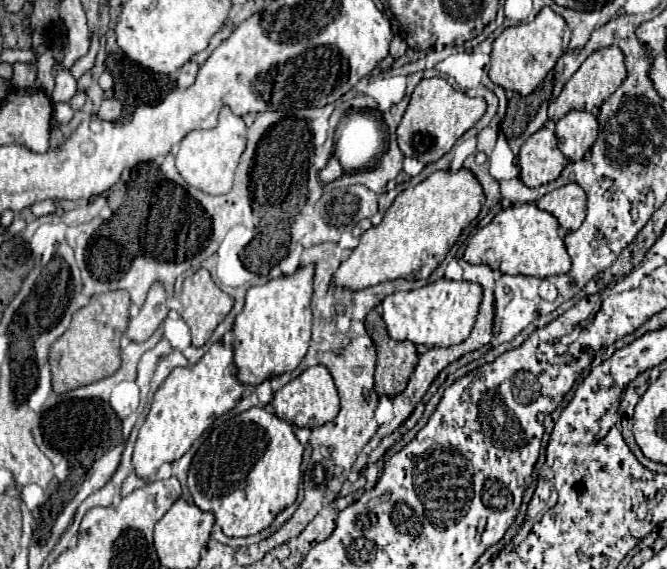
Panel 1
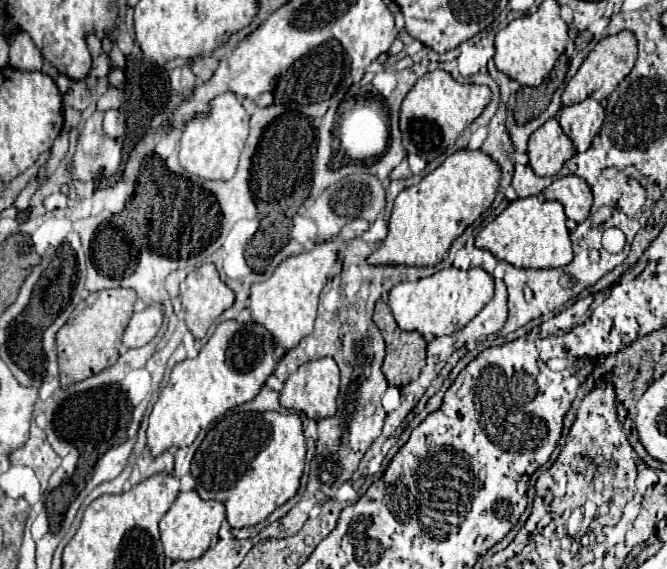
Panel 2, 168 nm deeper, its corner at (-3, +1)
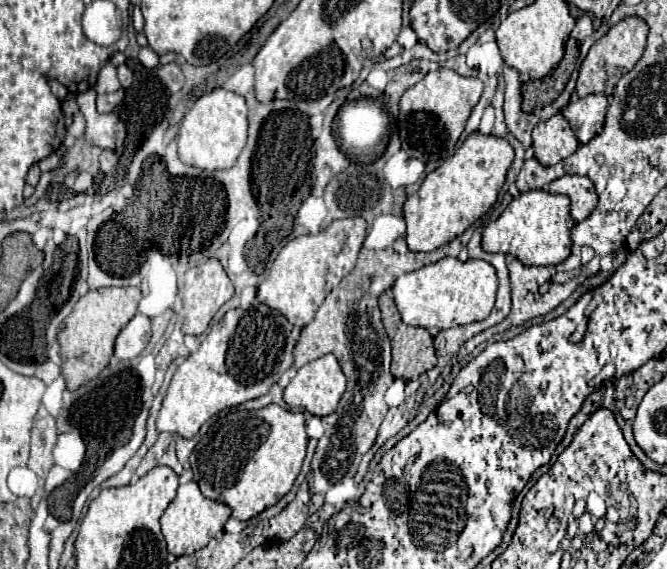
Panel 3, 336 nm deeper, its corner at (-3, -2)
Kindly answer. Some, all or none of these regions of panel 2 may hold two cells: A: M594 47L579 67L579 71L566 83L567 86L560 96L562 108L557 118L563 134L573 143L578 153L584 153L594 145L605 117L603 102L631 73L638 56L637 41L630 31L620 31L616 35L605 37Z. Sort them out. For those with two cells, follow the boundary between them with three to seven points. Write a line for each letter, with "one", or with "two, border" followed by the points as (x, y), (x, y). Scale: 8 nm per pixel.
A: two, border (602, 103), (589, 97), (562, 107)

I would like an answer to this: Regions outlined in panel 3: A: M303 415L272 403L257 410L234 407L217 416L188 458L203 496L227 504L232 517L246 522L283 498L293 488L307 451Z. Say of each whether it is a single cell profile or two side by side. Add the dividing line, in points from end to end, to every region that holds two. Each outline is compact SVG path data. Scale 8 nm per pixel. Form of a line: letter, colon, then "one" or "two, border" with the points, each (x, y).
A: one

